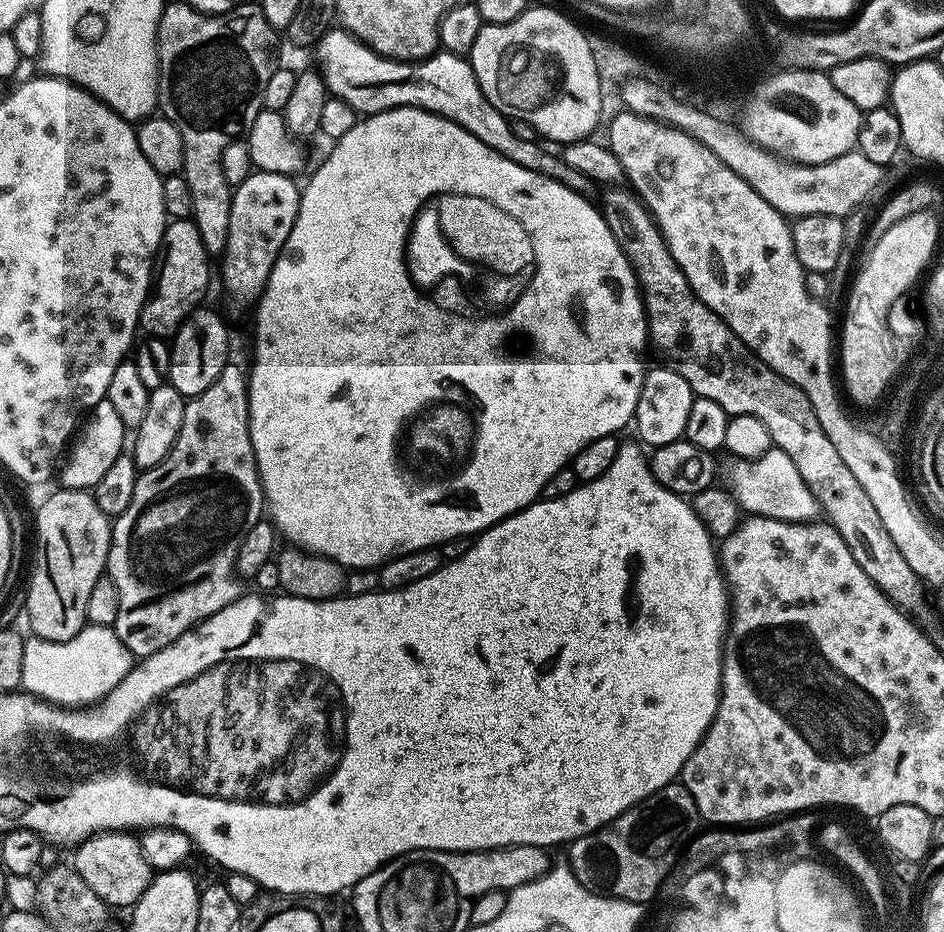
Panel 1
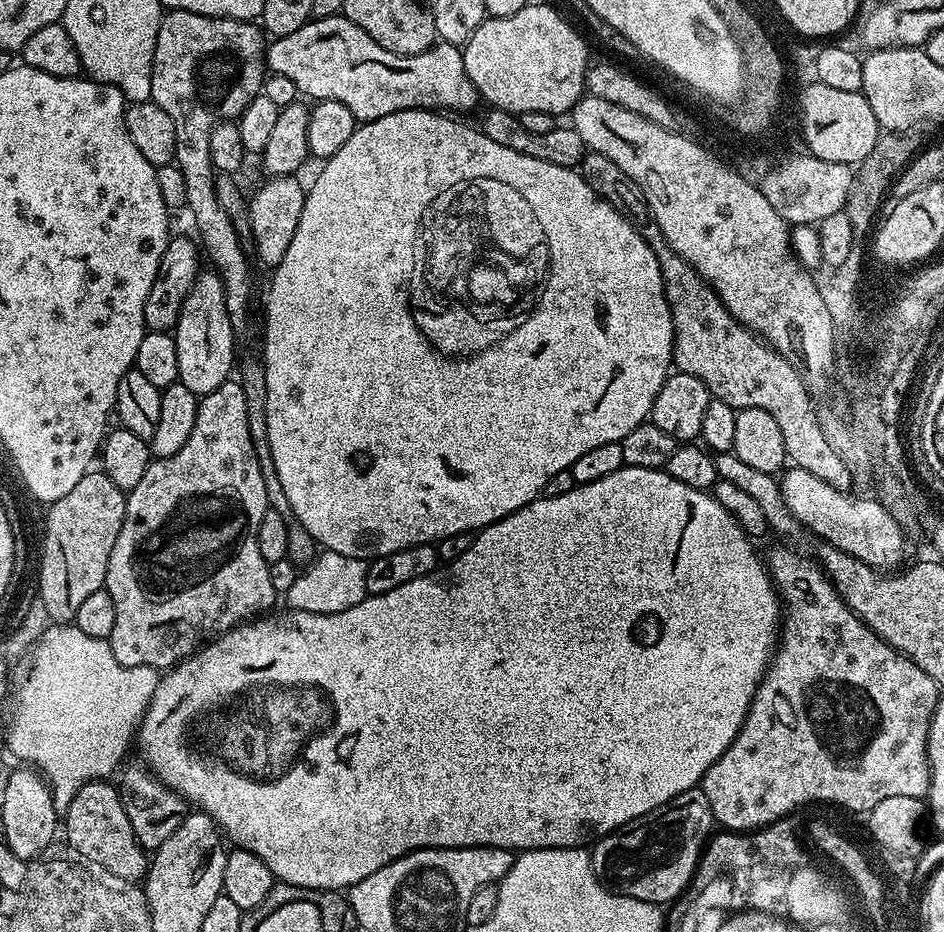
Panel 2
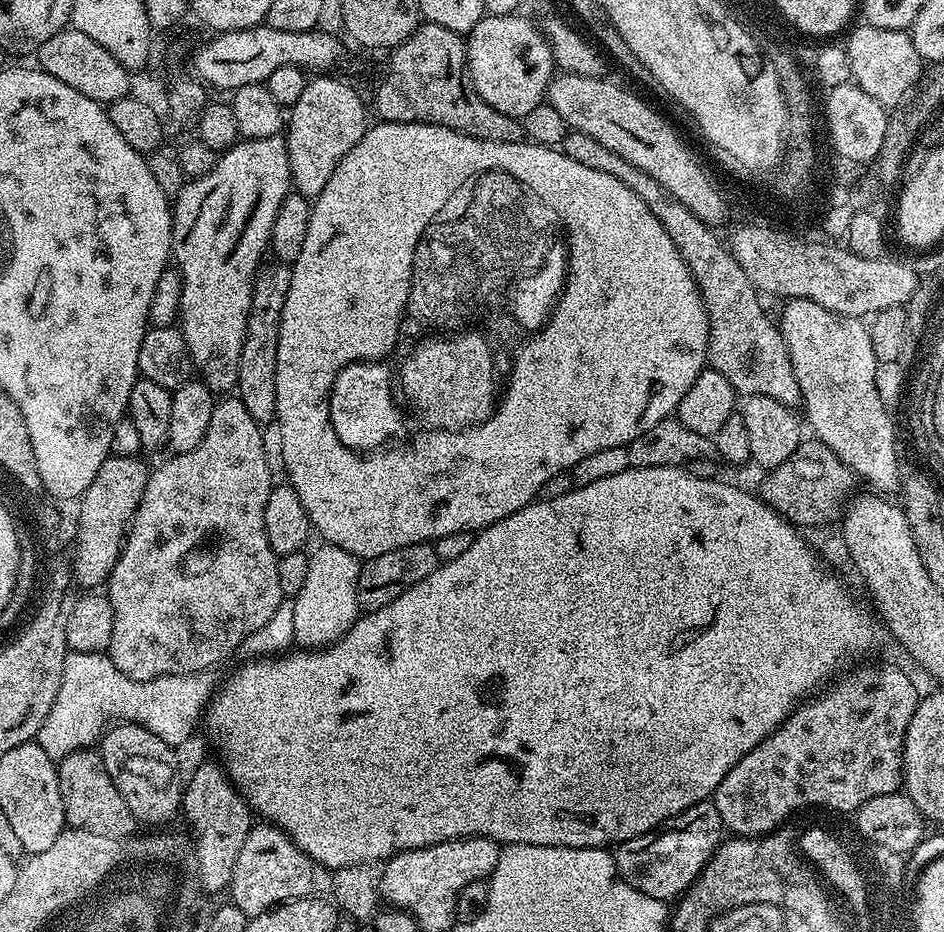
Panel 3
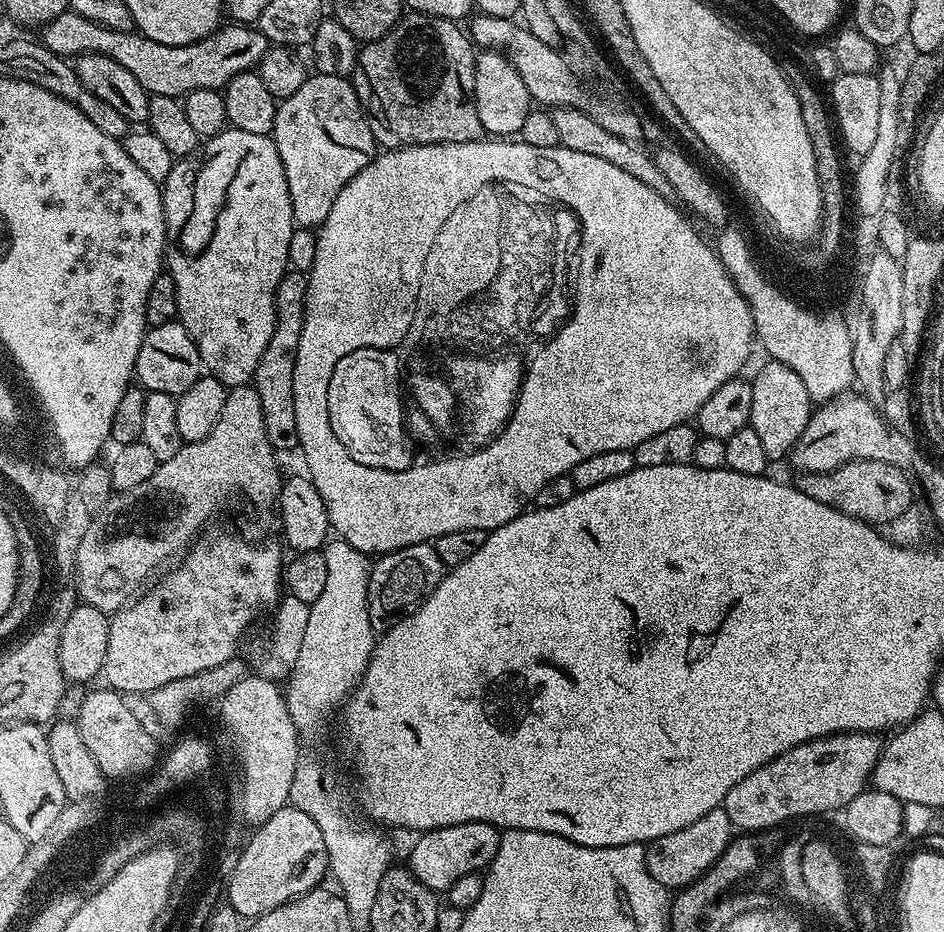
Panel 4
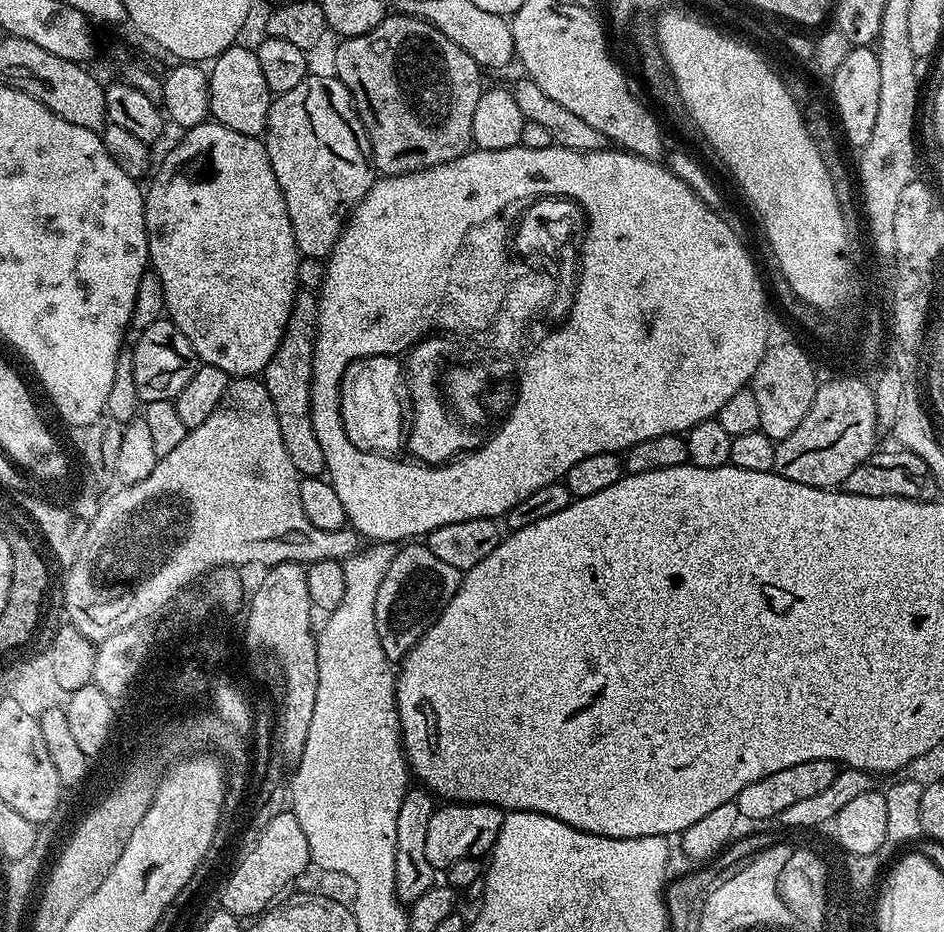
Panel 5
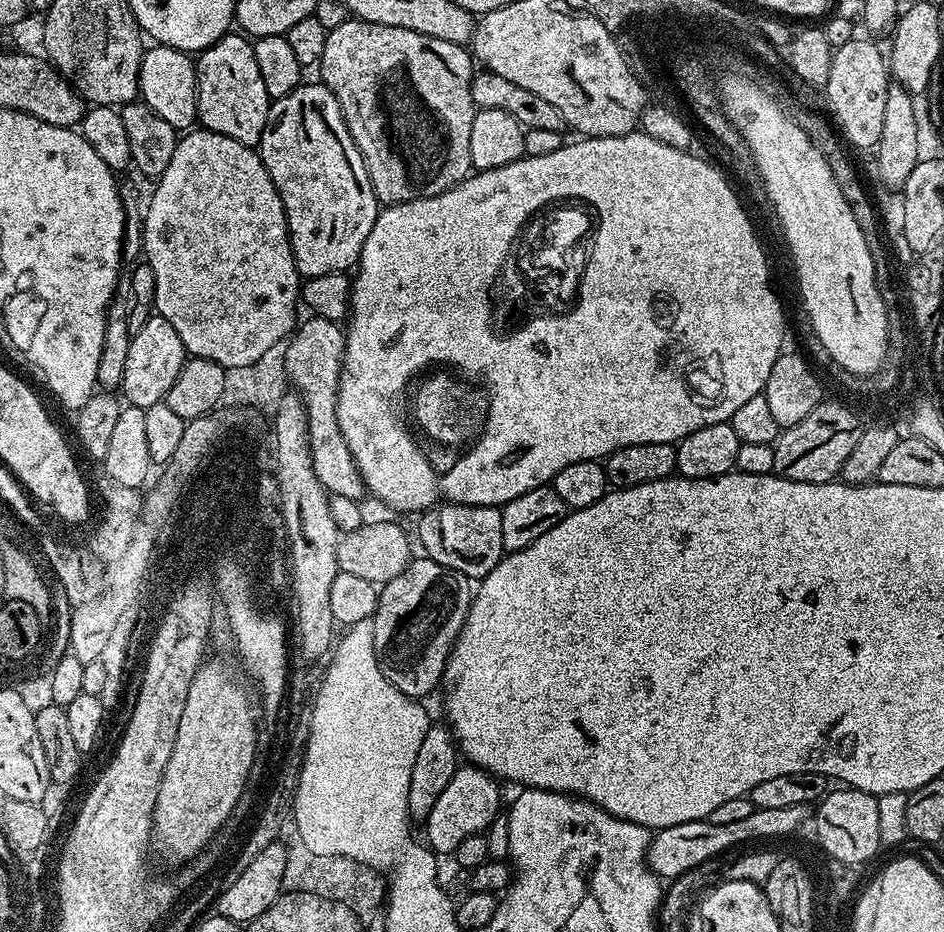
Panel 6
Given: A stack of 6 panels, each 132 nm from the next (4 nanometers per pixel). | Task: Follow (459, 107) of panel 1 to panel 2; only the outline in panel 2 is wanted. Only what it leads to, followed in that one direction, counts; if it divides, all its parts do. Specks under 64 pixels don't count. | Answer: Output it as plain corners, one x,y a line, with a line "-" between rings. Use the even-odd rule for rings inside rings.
342,14
313,18
302,30
275,37
266,48
266,68
273,76
290,78
297,93
305,92
309,101
342,102
358,122
411,108
464,114
460,112
470,111
482,100
466,74
464,54
457,45
437,42
422,54
394,54

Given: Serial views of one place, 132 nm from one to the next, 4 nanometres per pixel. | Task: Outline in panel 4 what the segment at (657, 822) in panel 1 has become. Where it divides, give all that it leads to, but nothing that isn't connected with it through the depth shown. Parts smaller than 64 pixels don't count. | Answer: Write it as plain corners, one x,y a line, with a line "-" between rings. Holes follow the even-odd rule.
723,807
710,810
710,814
702,814
698,822
690,822
690,826
682,826
682,830
674,830
674,834
666,834
647,845
644,861
648,872
663,888
685,889
723,857
722,854
727,850
732,835
734,829

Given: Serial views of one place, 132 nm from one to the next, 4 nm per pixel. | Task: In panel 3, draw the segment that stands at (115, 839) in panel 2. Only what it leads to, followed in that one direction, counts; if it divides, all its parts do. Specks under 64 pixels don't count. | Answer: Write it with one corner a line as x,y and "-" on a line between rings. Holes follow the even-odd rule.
85,750
70,754
66,759
59,761
56,773
60,779
60,793
67,827
81,828
116,839
131,836
137,831
136,816
130,814
126,798
118,794
118,786
114,786
110,774
106,774
106,766
99,751

